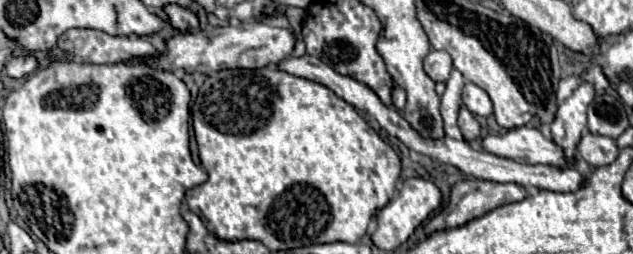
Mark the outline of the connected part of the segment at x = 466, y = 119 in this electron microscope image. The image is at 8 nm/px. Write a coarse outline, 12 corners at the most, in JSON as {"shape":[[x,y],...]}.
{"shape":[[460,104],[458,126],[464,140],[480,138],[480,126]]}

